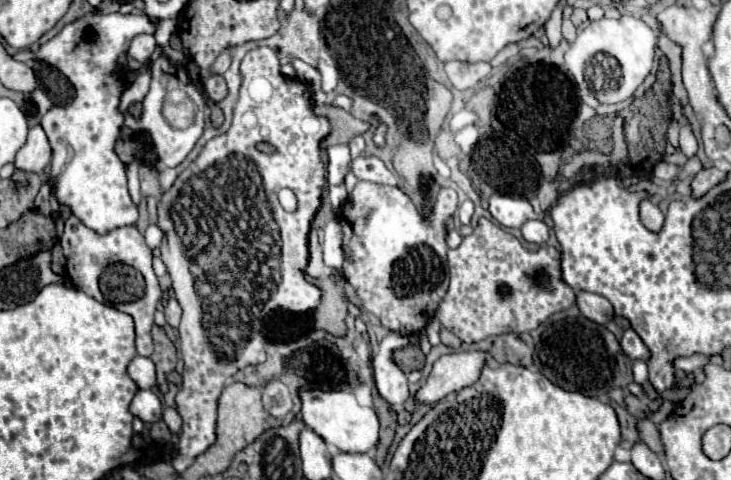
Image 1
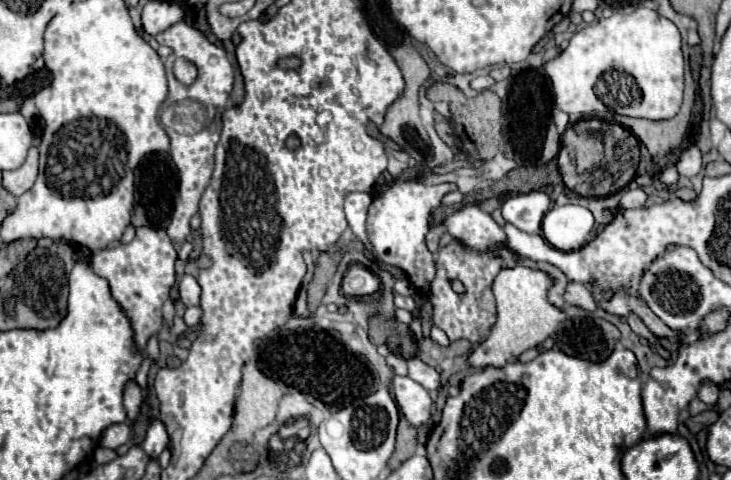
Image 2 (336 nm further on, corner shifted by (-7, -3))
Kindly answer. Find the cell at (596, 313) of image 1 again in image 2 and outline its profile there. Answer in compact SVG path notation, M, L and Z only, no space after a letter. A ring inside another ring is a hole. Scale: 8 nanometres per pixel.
M569 281L567 283L567 289L563 293L563 299L567 305L581 305L583 309L587 311L593 311L595 309L595 303L593 303L593 297L591 297L591 291L585 289L581 283L577 281Z

